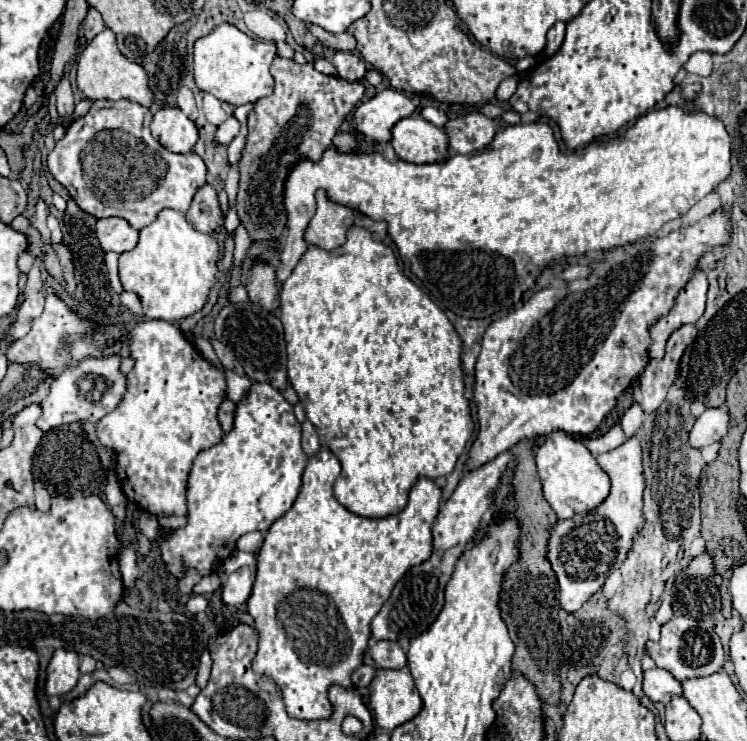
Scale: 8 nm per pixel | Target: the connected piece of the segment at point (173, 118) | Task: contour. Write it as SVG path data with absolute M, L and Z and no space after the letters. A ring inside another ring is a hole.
M161 108L151 122L153 138L169 152L187 154L193 152L197 142L197 126L177 108Z

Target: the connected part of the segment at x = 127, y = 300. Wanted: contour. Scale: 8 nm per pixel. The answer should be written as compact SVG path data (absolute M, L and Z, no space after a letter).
M123 290L123 292L119 294L119 300L121 300L121 304L125 304L125 306L127 306L129 310L133 310L135 314L139 314L139 316L143 314L143 312L141 312L141 302L139 302L139 298L137 298L135 294L129 294L129 292Z

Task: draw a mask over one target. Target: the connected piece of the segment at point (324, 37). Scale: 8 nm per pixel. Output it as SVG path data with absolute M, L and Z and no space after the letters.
M309 24L309 30L311 30L311 34L313 34L323 46L327 46L327 48L343 50L343 52L355 48L353 36L349 36L349 34L345 34L345 32L343 32L343 34L331 34L331 32L325 32L321 26L315 26L315 24Z

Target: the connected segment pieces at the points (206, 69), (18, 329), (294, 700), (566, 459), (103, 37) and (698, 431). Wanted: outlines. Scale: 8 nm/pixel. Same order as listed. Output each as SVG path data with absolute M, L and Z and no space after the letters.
M219 24L209 36L203 36L195 42L195 82L203 92L209 92L231 106L257 102L259 98L273 92L273 76L269 72L269 66L275 58L275 50L277 48L273 42L253 40L251 36L237 30L233 24Z
M35 260L35 266L29 272L29 280L27 280L27 288L25 288L25 296L23 302L19 306L17 312L17 322L13 324L13 336L21 338L25 336L25 332L29 332L29 320L33 316L41 314L43 308L43 280L41 280L41 262Z
M321 448L309 458L295 504L265 534L257 554L253 590L247 600L247 612L253 616L253 628L259 634L253 670L275 680L291 718L325 720L333 714L327 692L335 684L351 686L351 674L363 664L363 654L371 638L371 620L403 574L431 556L431 524L441 500L441 490L433 480L419 478L409 492L407 508L397 516L361 518L343 508L333 496L333 484L339 472L341 464L329 448Z
M551 432L545 444L537 450L535 462L537 462L537 472L543 484L545 500L563 520L573 518L575 514L587 514L595 510L609 496L609 490L611 490L609 476L603 472L595 456L587 450L583 442L569 438L565 432Z
M111 30L99 32L79 54L77 60L77 88L83 92L85 98L91 100L121 100L127 98L131 102L137 102L141 106L151 106L153 104L153 92L147 86L147 72L135 64L133 60L125 58L117 44L115 44L115 34Z
M725 406L707 408L697 418L697 422L689 434L689 442L695 448L705 448L705 446L721 440L727 434L727 426L729 426L729 412Z

